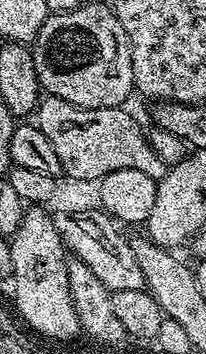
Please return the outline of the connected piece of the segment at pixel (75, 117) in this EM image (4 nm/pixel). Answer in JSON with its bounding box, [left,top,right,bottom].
[34,96,169,184]

